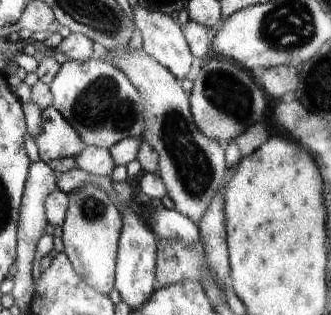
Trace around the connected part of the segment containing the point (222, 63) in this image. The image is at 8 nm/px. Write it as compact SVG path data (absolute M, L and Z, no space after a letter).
M214 56L203 63L198 77L193 81L190 110L200 132L221 145L239 137L248 127L260 122L267 101L257 76L241 68L233 60Z

